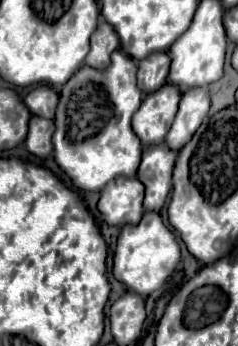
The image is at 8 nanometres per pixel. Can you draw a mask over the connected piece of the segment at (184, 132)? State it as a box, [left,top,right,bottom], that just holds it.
[165,89,209,151]

